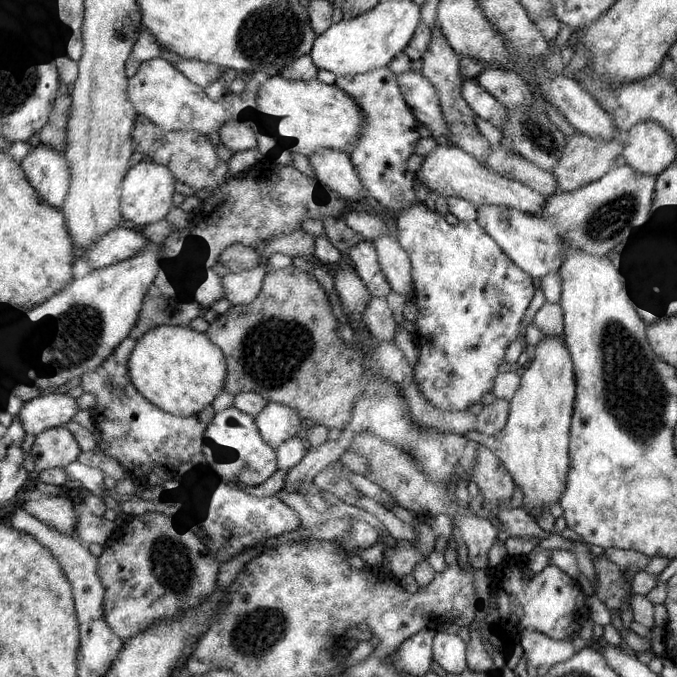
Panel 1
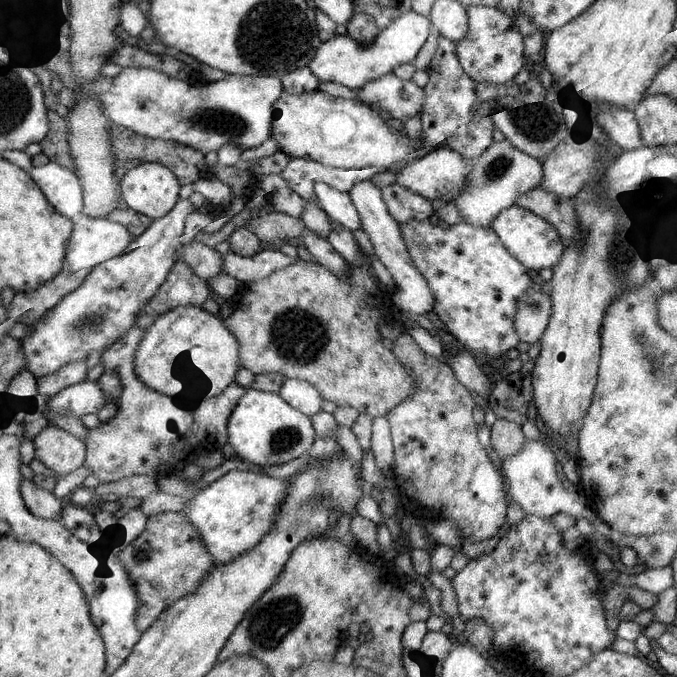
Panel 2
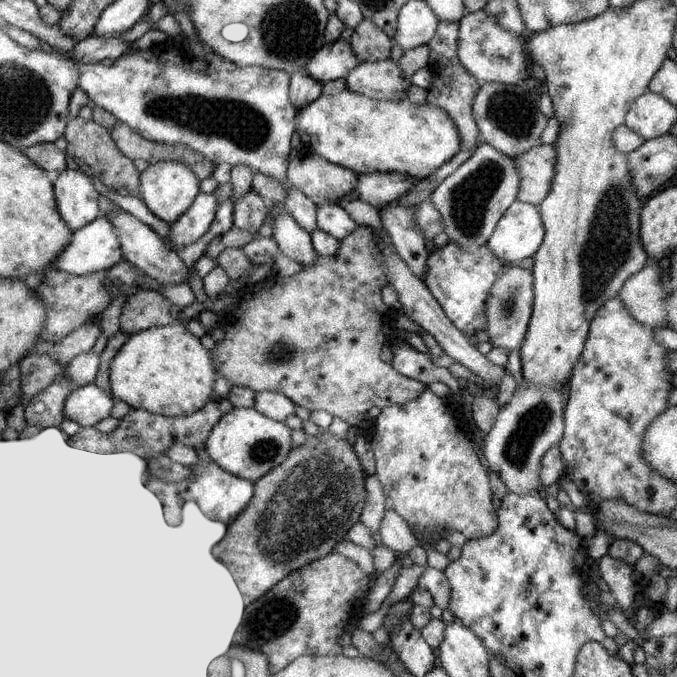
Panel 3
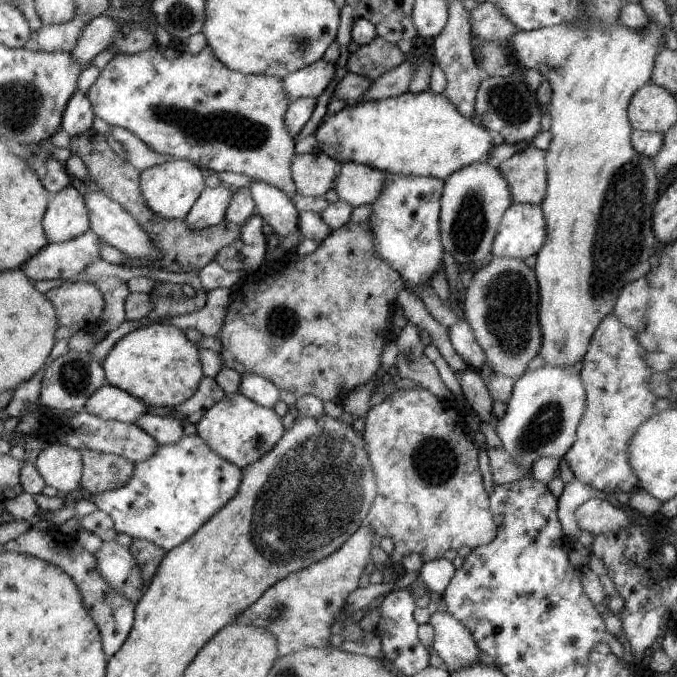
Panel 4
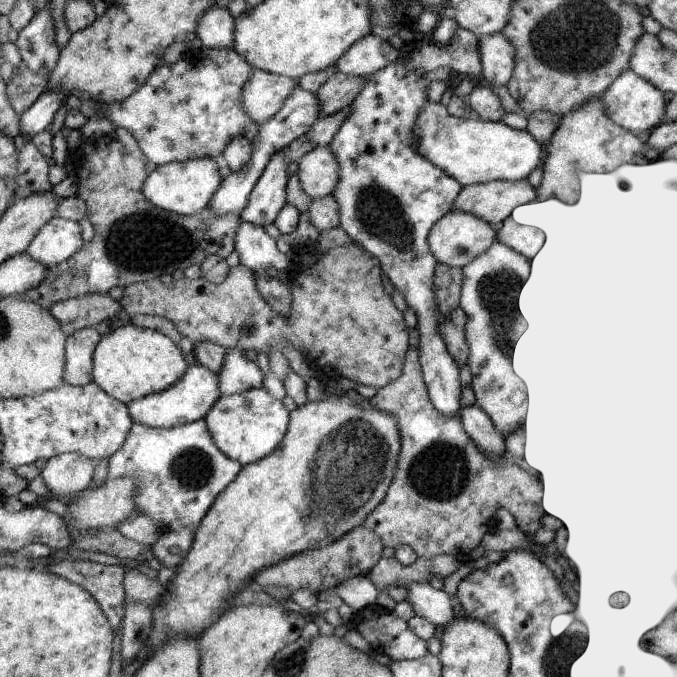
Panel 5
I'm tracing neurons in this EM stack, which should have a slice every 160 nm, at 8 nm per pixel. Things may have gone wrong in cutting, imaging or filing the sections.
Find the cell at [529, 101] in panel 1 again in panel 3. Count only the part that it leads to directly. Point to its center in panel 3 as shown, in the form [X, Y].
[491, 53]

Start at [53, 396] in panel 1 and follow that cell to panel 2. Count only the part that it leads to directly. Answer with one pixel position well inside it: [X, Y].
[86, 398]

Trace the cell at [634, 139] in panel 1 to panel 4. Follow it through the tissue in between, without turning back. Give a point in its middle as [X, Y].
[653, 110]

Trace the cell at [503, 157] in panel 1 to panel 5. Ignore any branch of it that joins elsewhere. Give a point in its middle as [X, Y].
[457, 238]

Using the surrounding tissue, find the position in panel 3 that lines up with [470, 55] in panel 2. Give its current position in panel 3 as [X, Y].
[472, 51]

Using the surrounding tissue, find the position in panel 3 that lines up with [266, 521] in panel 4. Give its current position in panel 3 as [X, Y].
[268, 528]

